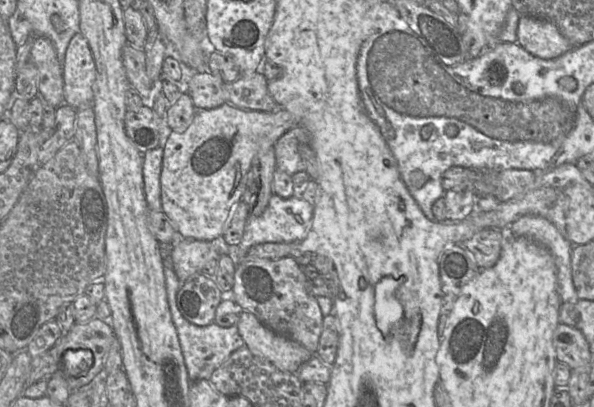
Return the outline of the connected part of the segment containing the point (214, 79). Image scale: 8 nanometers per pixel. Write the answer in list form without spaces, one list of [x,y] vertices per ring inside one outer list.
[[[203,70],[194,72],[185,79],[185,91],[192,98],[197,110],[211,109],[226,102],[223,83],[219,76]]]

